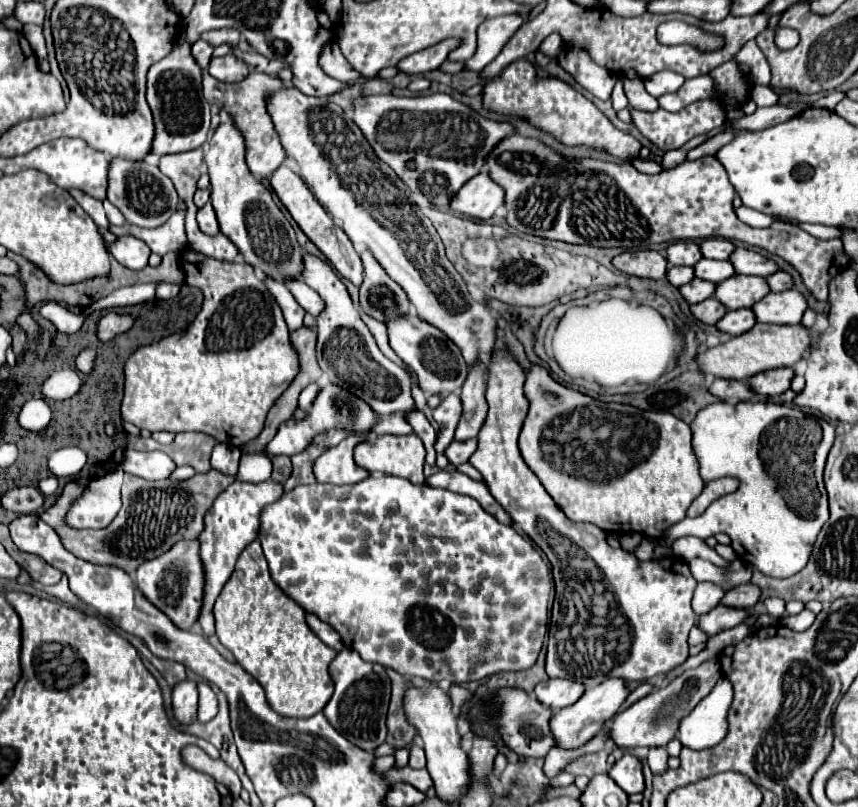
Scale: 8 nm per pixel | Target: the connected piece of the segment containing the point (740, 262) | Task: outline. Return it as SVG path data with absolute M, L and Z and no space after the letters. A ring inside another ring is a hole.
M737 247L731 257L729 257L735 273L739 275L759 275L759 277L769 277L771 273L777 271L777 265L769 259L765 259L763 255L751 251L751 249L743 249Z

